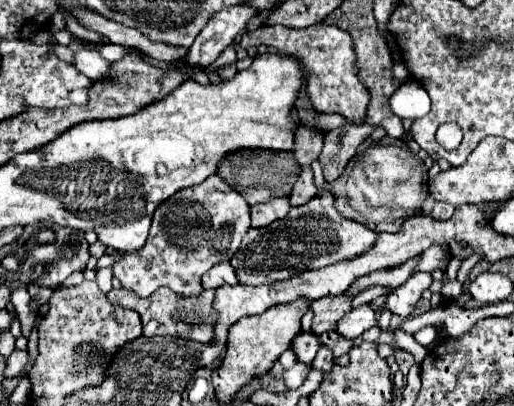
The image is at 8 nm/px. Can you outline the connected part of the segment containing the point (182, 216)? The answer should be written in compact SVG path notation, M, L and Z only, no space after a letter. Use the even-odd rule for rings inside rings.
M211 176L211 178L207 178L207 182L201 182L199 186L179 190L173 198L169 198L169 202L165 200L153 214L153 224L149 230L147 244L141 250L127 252L125 258L115 262L113 274L121 282L123 288L133 290L141 298L147 298L161 286L169 286L177 294L185 294L185 296L201 294L203 288L199 286L199 278L211 266L215 266L219 262L227 262L231 258L231 254L235 254L235 250L239 248L239 242L243 240L243 234L247 234L249 228L251 228L249 204L245 202L245 198L241 194L235 194L235 190L231 190L231 186L227 186L227 182L223 182L221 176ZM175 206L181 208L181 212L177 212L179 216L175 212L171 212L171 210L175 210Z

